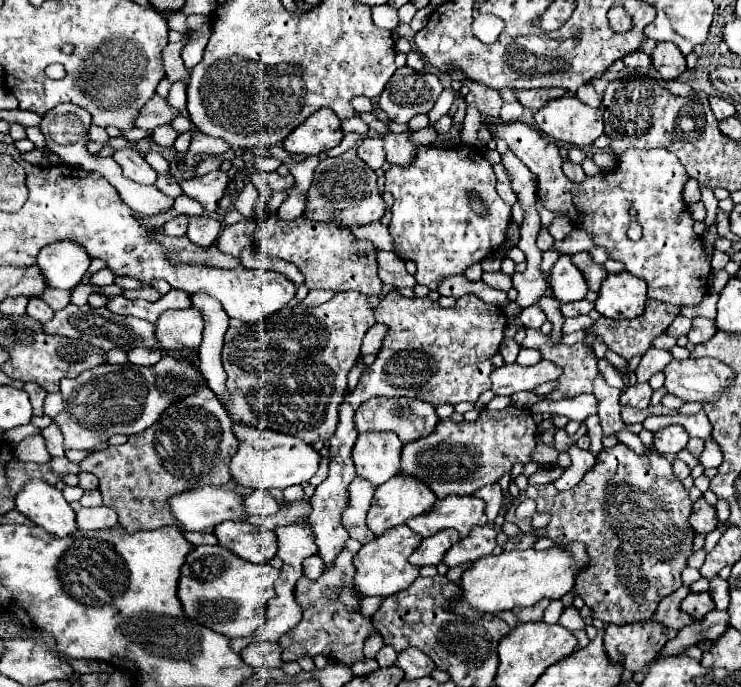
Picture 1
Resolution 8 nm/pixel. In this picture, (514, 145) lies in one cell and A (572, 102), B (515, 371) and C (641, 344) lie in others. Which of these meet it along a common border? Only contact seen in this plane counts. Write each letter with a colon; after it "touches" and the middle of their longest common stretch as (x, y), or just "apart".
A: touches (546, 134)
B: apart
C: touches (664, 302)

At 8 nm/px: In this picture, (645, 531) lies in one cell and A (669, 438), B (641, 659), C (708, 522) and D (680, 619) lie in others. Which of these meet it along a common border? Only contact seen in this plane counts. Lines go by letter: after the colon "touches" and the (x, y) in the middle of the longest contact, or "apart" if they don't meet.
A: touches (662, 455)
B: touches (628, 623)
C: touches (688, 520)
D: touches (662, 599)

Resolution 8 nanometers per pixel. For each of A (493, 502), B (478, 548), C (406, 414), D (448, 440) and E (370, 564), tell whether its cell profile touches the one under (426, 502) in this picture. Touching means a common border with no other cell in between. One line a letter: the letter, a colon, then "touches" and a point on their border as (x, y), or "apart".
A: apart
B: apart
C: apart
D: touches (421, 482)
E: touches (390, 529)

